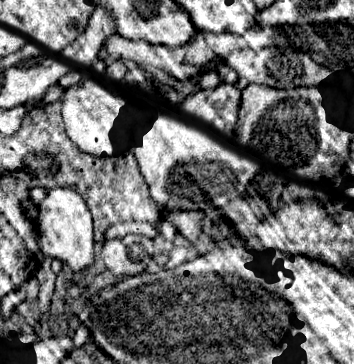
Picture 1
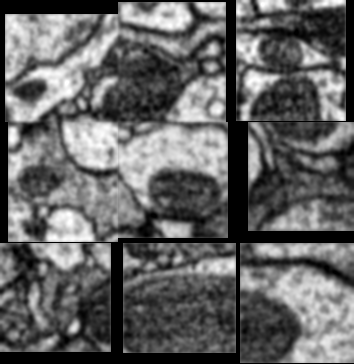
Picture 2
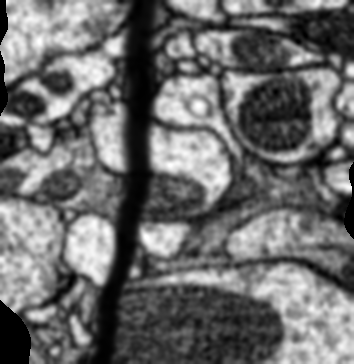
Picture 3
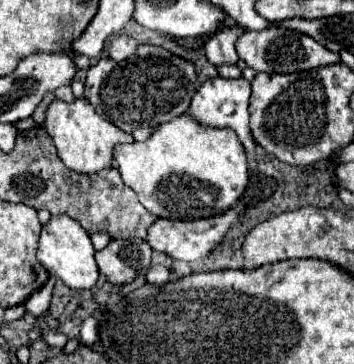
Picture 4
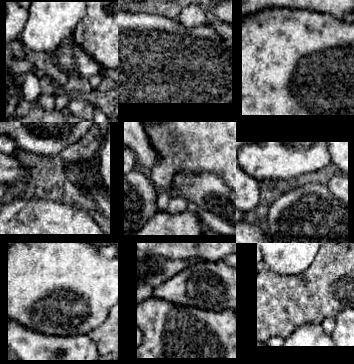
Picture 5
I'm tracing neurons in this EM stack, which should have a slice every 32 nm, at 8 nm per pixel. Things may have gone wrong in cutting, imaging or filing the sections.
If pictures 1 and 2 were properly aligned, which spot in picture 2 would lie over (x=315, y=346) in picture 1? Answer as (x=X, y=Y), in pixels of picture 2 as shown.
(x=313, y=357)

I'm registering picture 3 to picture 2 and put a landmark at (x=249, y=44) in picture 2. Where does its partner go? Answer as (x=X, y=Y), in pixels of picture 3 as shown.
(x=221, y=43)

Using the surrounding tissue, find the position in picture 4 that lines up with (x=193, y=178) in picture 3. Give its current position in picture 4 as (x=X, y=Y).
(x=214, y=179)

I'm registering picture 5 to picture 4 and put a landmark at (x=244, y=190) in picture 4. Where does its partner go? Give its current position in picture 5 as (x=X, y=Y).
(x=101, y=180)

